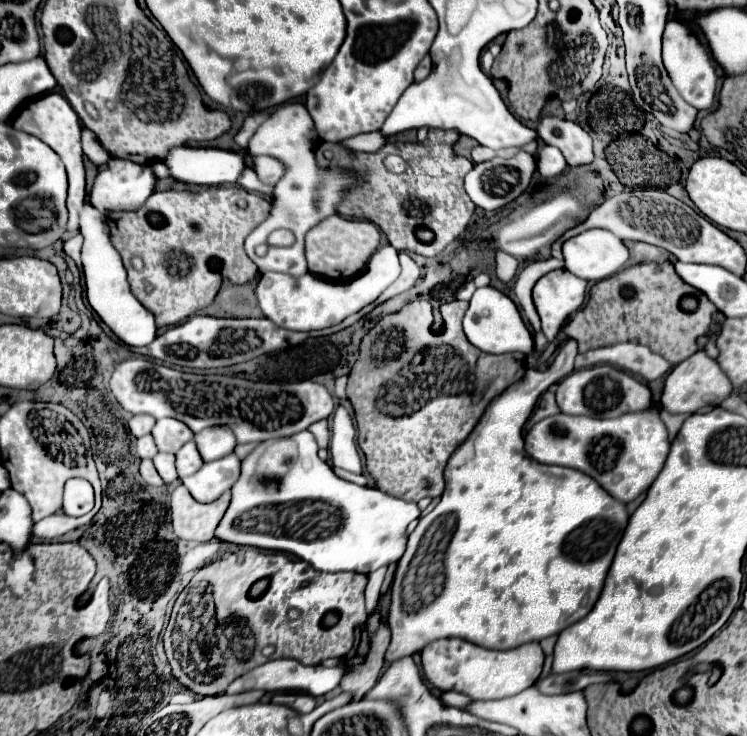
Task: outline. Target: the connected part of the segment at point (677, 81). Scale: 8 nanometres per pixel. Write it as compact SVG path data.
M670 20L666 24L664 36L662 36L662 58L664 58L666 72L672 84L676 86L676 90L680 92L680 96L694 108L708 110L714 102L714 92L716 92L716 82L718 82L714 60L708 54L708 48L700 44L700 40L692 34L692 30L686 24L676 22L676 20Z

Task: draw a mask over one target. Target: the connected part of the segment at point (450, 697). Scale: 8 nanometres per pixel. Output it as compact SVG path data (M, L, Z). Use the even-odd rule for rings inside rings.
M442 692L440 694L440 700L446 704L446 706L456 706L456 708L464 708L468 702L472 702L468 696L460 694L460 692Z

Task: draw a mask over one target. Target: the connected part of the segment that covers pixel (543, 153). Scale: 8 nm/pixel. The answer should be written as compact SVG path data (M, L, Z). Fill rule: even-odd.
M542 146L538 152L538 172L544 178L554 178L566 168L566 160L562 152L554 146Z

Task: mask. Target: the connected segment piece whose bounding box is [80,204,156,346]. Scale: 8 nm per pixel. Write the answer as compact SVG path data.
M88 204L84 206L84 210L80 214L80 232L84 236L82 272L84 272L84 280L86 280L86 296L88 296L92 310L124 344L148 346L148 342L152 342L152 338L156 338L154 316L130 292L120 254L114 250L114 246L110 244L110 238L108 238L108 226L102 222L100 212L92 210L92 206L88 206Z

